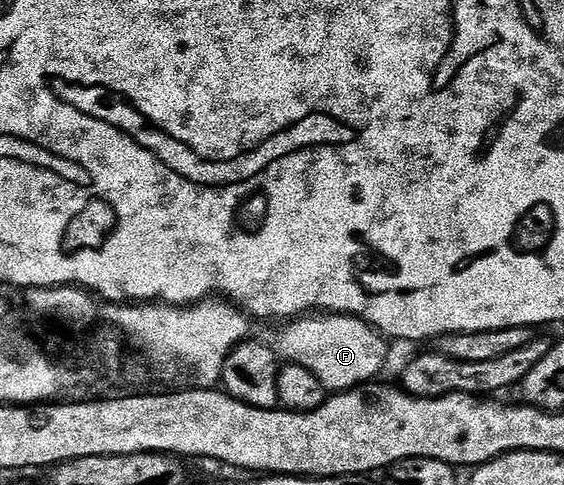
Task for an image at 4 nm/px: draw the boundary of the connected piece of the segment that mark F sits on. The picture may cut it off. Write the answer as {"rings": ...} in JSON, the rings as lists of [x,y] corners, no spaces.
{"rings":[[[324,313],[322,315],[304,315],[298,319],[292,319],[286,323],[280,324],[279,329],[275,333],[275,341],[273,340],[273,348],[275,354],[280,357],[284,362],[292,365],[300,365],[305,367],[309,371],[313,371],[313,375],[317,375],[317,379],[321,379],[321,383],[325,388],[328,389],[332,394],[342,393],[345,389],[355,389],[359,385],[365,385],[376,380],[375,377],[383,369],[383,364],[387,361],[387,345],[388,342],[385,340],[382,333],[379,330],[373,328],[371,325],[366,325],[360,317],[351,317],[347,313]]]}

